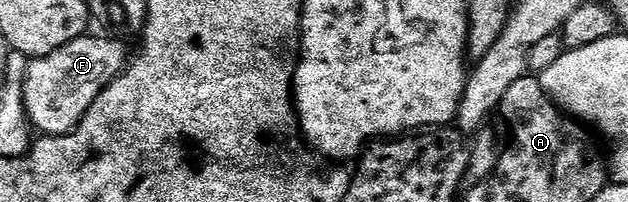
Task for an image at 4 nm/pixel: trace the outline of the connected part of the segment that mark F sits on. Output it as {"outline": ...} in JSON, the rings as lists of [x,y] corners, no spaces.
{"outline":[[[94,33],[83,35],[79,39],[69,41],[69,45],[61,45],[53,53],[49,53],[40,59],[30,60],[27,76],[24,81],[24,109],[30,126],[36,132],[43,135],[65,135],[74,131],[81,120],[87,116],[89,105],[97,101],[97,97],[105,88],[125,70],[125,58],[123,59],[123,47],[114,43],[111,39],[98,39]]]}

